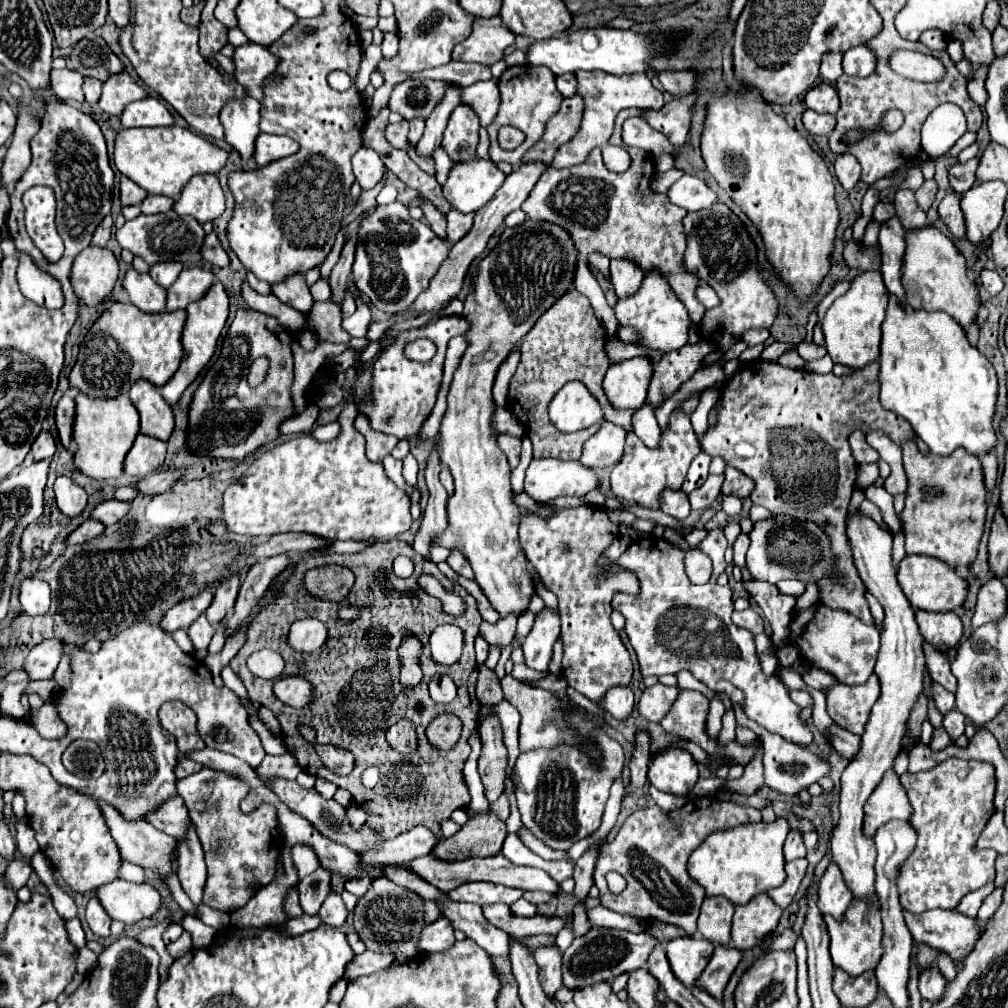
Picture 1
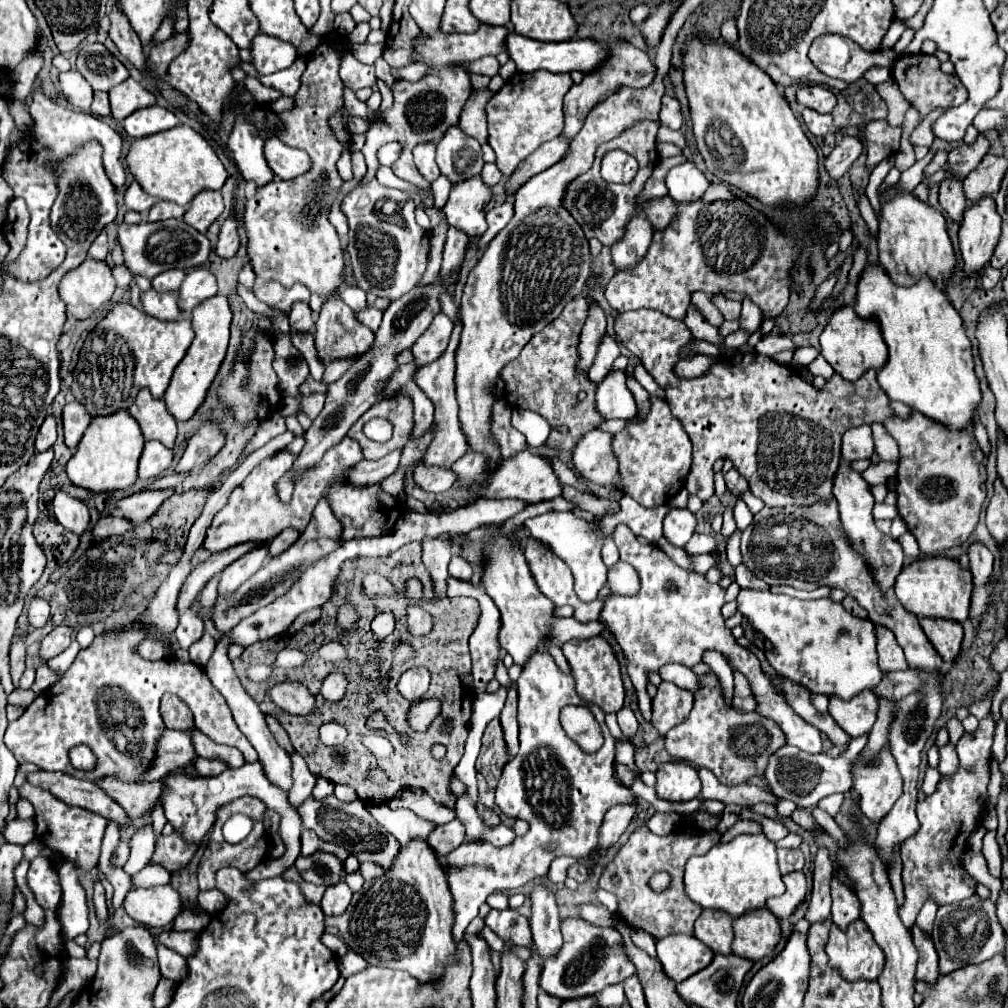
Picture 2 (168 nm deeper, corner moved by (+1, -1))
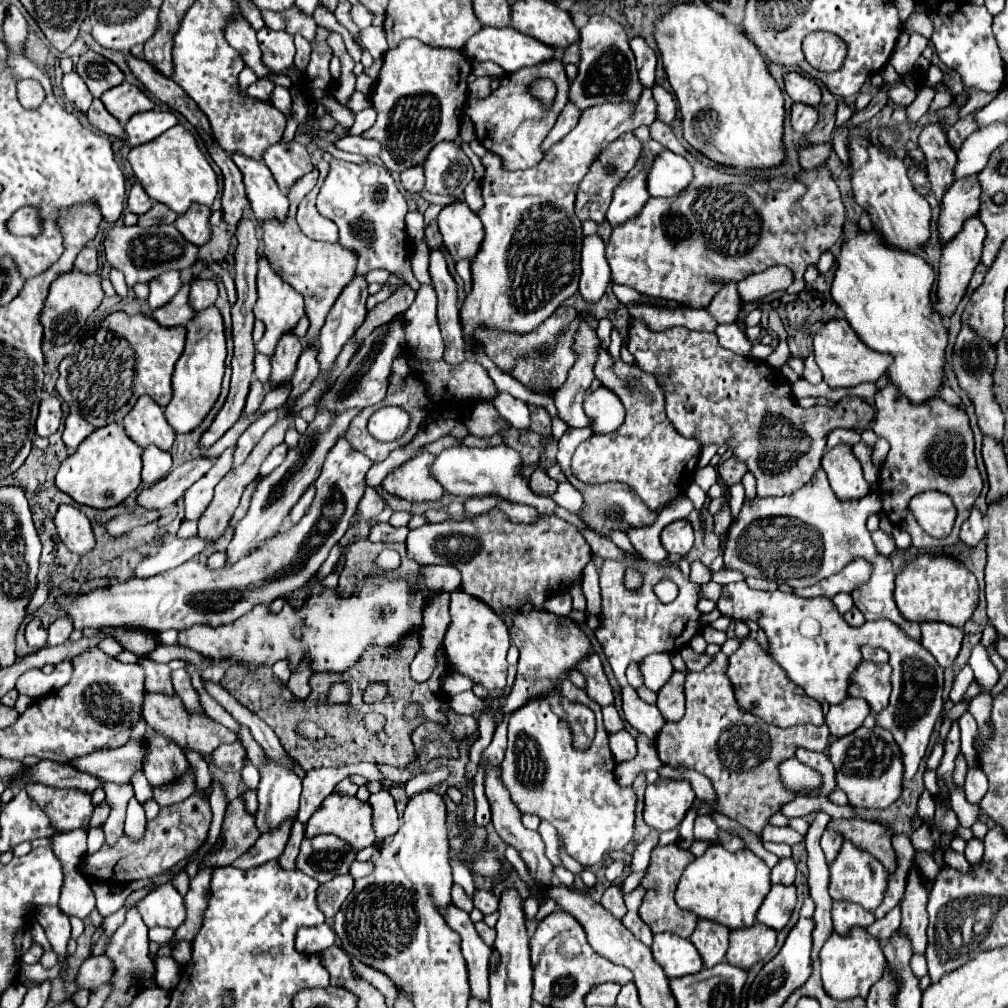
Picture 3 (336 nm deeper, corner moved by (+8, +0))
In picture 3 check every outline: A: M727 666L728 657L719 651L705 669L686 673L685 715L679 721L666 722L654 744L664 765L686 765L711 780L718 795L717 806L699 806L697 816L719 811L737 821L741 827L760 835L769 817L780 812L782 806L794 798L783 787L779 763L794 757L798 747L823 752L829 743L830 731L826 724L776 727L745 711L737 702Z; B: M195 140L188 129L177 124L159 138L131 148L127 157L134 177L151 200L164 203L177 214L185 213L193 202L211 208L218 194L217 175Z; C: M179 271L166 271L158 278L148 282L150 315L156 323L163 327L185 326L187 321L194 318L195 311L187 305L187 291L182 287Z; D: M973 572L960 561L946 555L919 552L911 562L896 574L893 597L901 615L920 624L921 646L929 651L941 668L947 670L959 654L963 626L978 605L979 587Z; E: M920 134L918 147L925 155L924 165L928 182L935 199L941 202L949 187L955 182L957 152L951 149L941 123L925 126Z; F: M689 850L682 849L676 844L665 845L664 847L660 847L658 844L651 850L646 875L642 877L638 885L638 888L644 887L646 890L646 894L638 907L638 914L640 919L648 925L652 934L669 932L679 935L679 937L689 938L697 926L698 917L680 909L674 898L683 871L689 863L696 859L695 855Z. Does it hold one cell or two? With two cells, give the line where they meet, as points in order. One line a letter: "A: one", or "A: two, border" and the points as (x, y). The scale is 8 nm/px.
A: one
B: one
C: two, border (181, 287), (163, 306), (150, 311)
D: two, border (920, 624), (923, 621), (940, 621), (961, 628)
E: one
F: one

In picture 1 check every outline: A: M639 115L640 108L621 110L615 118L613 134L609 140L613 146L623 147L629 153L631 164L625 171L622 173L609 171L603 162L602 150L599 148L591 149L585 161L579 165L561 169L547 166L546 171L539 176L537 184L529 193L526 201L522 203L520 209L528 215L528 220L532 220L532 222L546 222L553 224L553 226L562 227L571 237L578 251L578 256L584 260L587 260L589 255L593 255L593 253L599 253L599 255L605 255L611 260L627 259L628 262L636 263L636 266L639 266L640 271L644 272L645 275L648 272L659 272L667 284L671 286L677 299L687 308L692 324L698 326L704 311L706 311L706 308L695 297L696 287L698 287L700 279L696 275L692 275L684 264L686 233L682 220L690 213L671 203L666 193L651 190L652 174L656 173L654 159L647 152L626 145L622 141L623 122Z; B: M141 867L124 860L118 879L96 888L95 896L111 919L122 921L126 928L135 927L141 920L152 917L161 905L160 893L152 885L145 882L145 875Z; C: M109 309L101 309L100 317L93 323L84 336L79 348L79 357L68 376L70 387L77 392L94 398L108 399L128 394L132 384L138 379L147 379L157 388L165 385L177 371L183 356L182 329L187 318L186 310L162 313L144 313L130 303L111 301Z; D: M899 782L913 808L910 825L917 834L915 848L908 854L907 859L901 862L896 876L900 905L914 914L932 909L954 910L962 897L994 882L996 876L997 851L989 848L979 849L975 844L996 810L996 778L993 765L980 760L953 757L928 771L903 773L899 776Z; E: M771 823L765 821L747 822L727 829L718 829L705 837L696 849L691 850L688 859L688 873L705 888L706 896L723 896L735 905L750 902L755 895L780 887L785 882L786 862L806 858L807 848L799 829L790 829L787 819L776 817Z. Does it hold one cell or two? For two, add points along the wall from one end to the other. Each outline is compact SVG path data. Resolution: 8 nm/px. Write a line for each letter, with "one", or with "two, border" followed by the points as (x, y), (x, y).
A: one
B: two, border (118, 878), (137, 883), (145, 882)
C: one
D: one
E: two, border (790, 829), (782, 846), (785, 862)

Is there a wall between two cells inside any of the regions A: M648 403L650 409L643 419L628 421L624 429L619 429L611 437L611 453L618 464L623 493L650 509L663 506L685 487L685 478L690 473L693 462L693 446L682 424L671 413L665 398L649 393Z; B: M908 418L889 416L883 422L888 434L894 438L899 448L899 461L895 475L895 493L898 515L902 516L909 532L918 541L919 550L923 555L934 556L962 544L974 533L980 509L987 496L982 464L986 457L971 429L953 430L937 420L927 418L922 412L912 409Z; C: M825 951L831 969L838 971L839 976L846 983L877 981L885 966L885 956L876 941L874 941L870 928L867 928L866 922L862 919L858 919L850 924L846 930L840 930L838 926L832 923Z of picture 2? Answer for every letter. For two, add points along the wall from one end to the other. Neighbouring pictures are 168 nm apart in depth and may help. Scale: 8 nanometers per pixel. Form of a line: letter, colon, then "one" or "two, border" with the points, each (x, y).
A: one
B: one
C: one

